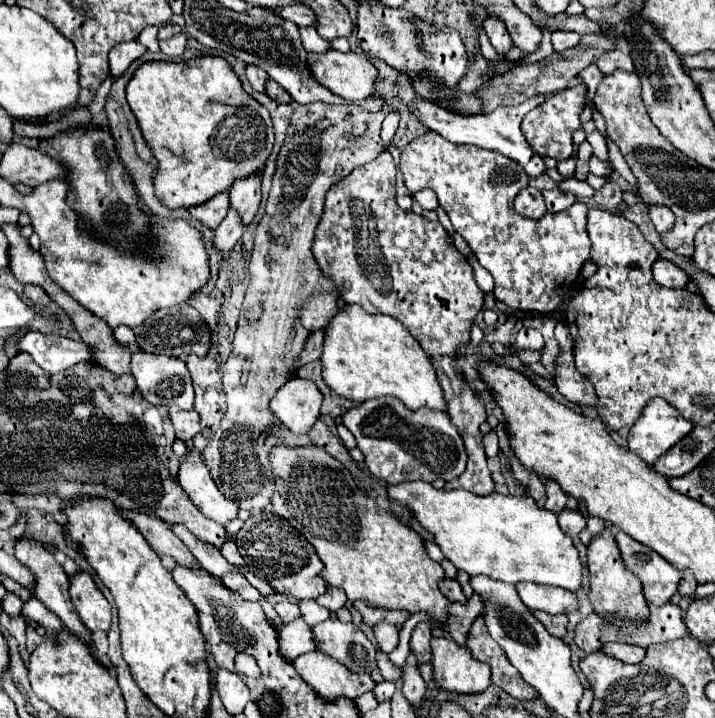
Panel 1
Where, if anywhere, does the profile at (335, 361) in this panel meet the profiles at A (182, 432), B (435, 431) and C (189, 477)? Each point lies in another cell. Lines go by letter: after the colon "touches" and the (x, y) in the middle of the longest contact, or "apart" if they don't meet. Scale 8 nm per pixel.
A: apart
B: touches (402, 403)
C: apart

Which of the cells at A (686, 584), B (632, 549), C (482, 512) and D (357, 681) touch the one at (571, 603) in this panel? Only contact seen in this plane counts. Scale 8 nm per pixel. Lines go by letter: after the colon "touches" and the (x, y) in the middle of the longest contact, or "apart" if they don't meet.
A: apart
B: apart
C: touches (549, 585)
D: apart

